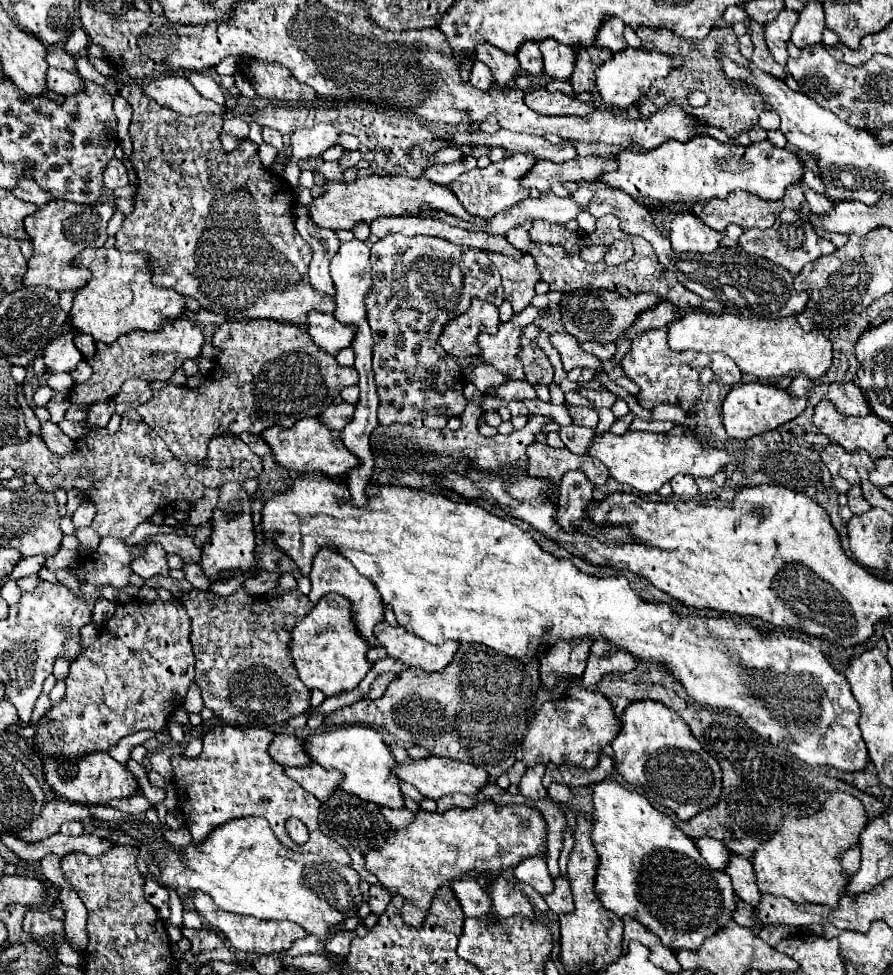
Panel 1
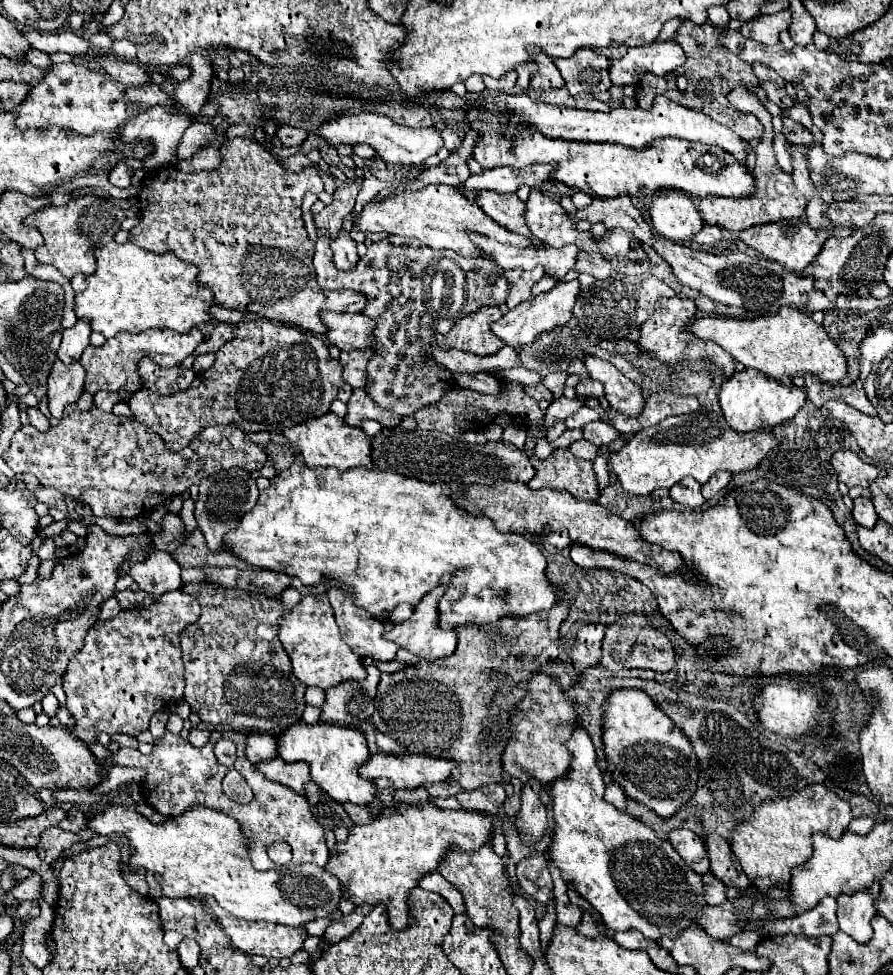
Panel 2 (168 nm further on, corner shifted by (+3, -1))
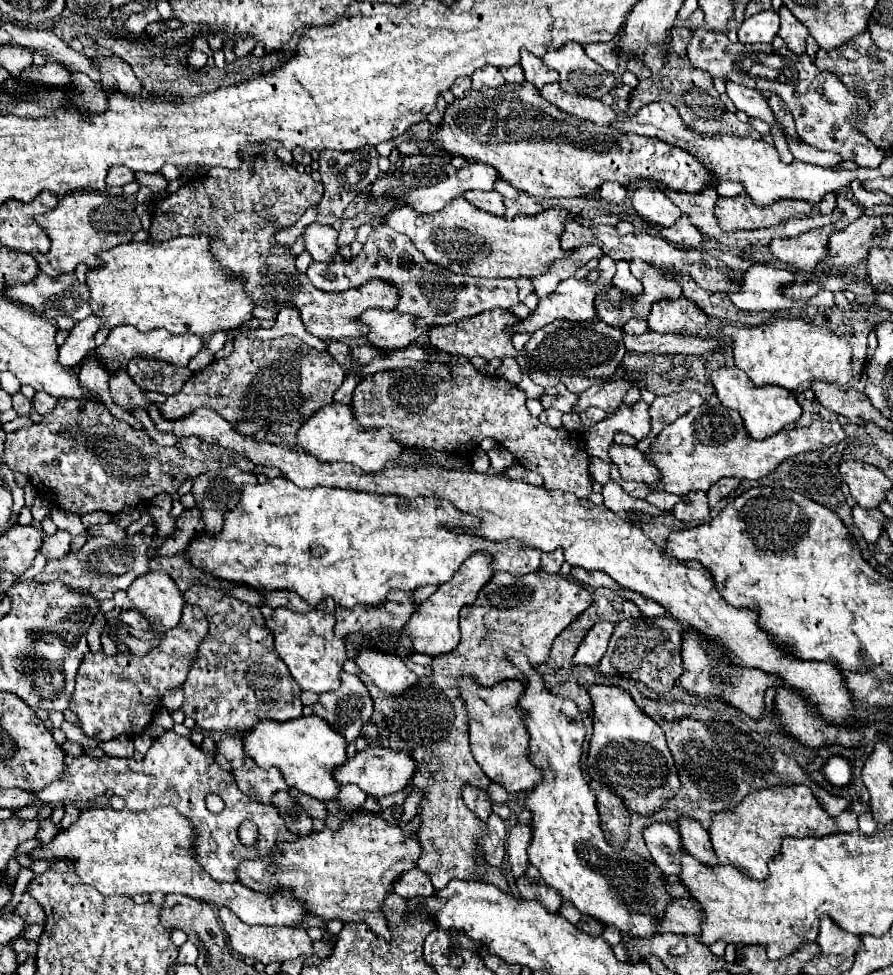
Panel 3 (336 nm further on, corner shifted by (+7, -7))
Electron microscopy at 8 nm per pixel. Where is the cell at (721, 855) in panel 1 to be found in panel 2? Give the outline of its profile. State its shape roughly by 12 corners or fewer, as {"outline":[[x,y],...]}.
{"outline":[[687,828],[669,832],[667,842],[697,874],[709,872],[701,836]]}

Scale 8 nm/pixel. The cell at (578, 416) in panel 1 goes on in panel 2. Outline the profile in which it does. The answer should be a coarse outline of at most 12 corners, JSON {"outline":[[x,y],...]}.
{"outline":[[591,422],[583,438],[603,448],[623,438],[619,430],[605,422]]}

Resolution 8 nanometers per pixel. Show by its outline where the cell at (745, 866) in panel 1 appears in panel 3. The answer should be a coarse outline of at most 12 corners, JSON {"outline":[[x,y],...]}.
{"outline":[[679,818],[683,846],[701,864],[717,866],[709,832],[693,818]]}

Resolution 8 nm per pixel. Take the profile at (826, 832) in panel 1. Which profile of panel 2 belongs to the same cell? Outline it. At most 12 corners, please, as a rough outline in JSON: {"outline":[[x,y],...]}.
{"outline":[[823,784],[761,802],[729,846],[753,888],[785,886],[813,832],[853,814]]}

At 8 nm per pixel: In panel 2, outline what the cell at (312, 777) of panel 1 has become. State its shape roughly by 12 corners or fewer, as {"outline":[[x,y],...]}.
{"outline":[[277,758],[255,768],[271,782],[303,794],[309,766]]}

